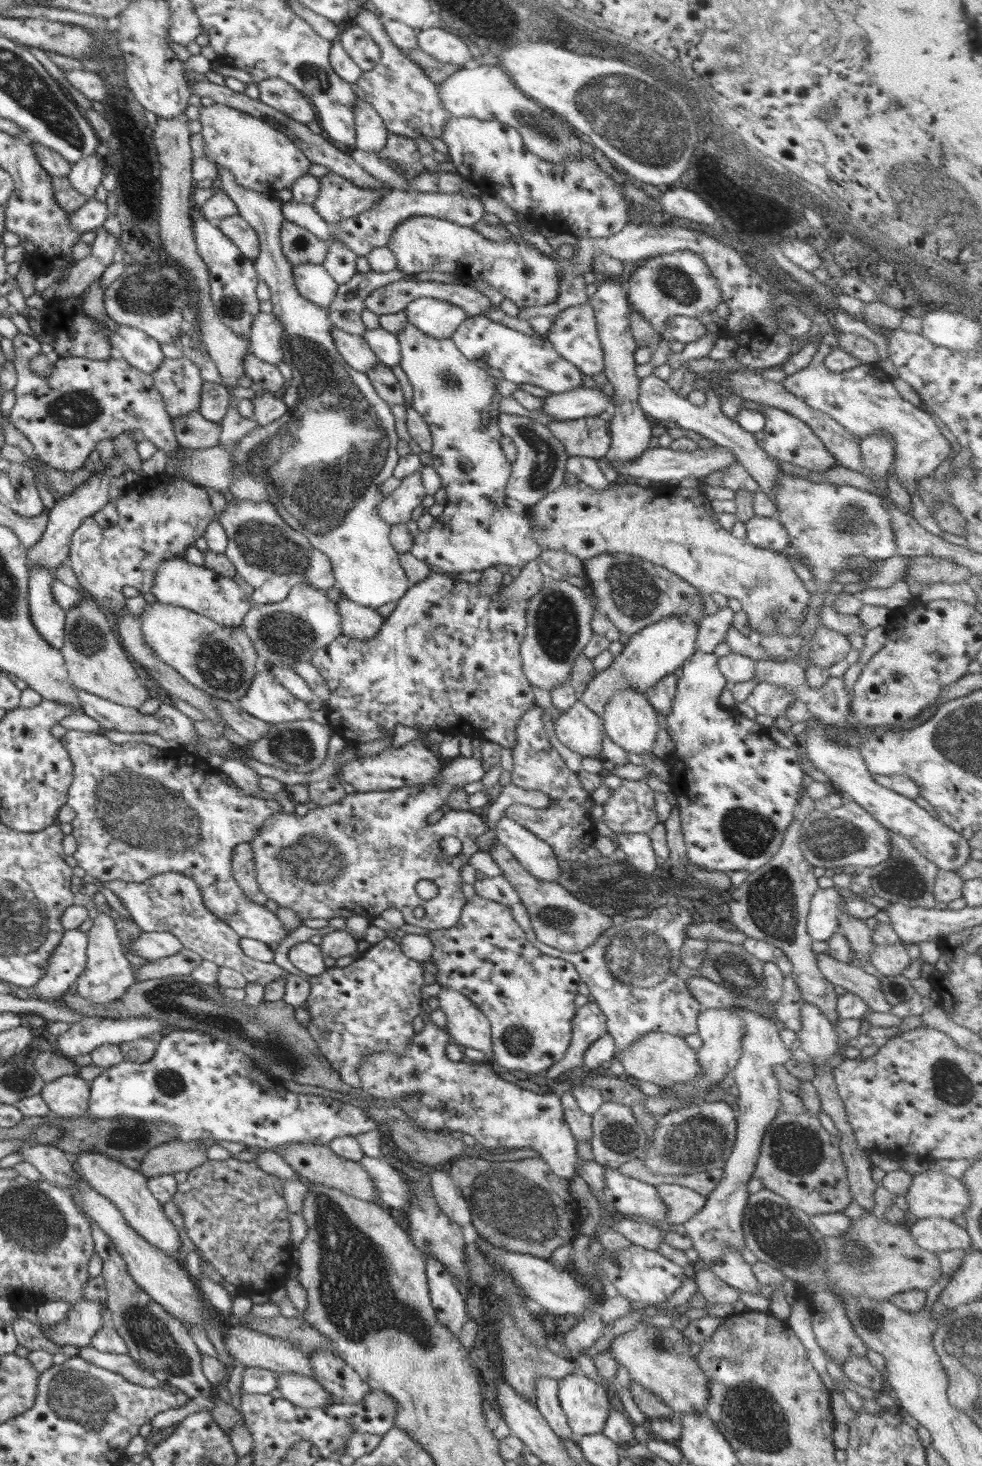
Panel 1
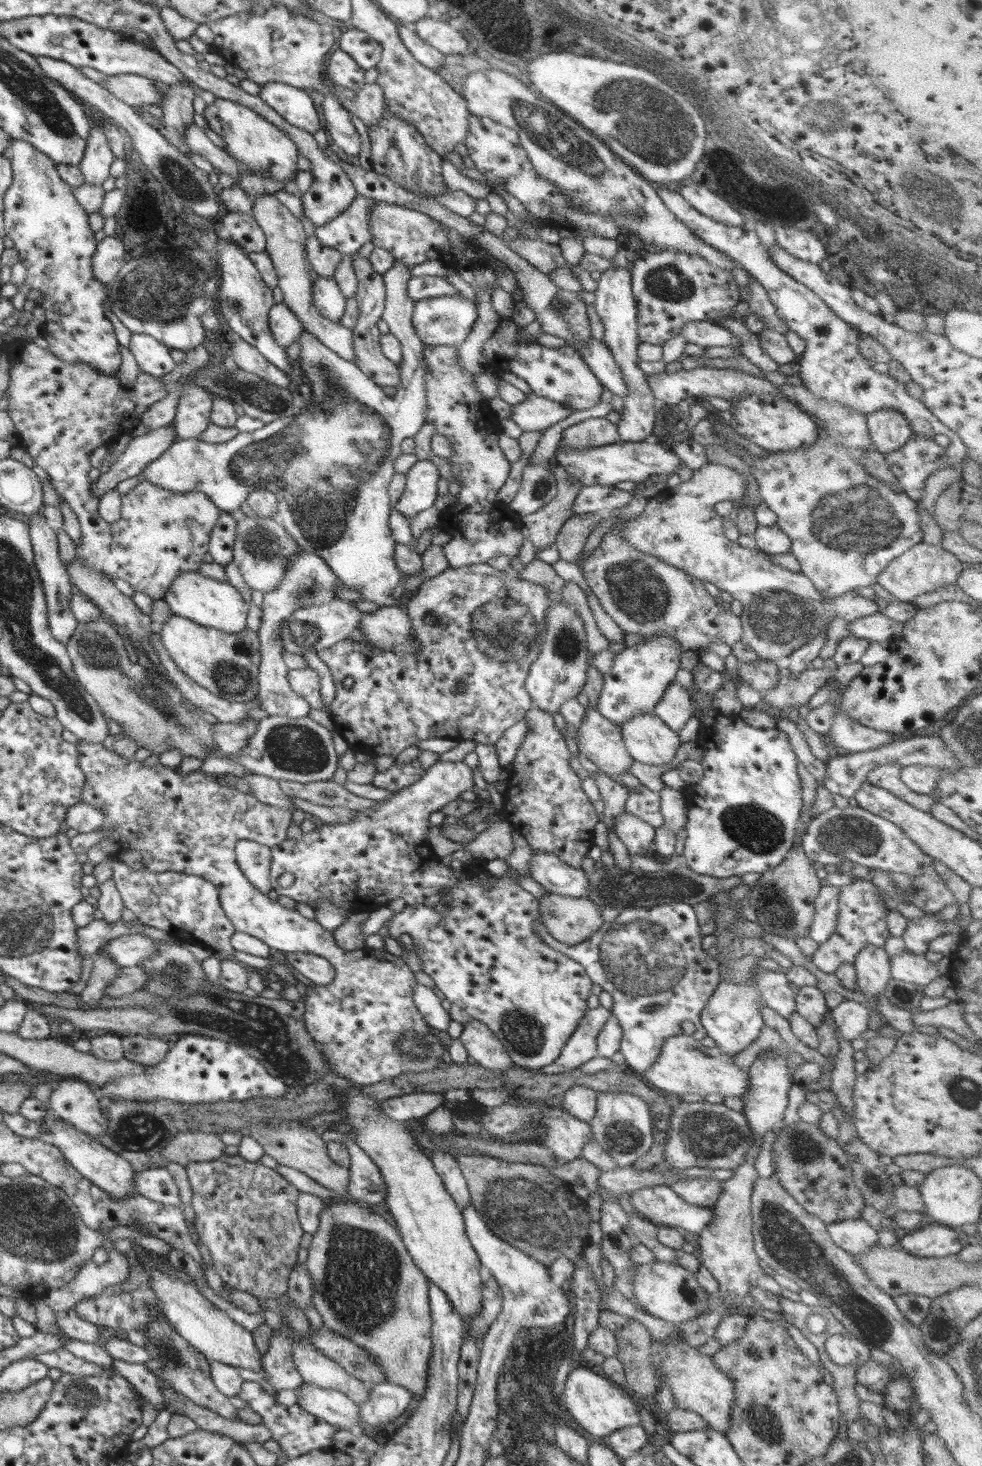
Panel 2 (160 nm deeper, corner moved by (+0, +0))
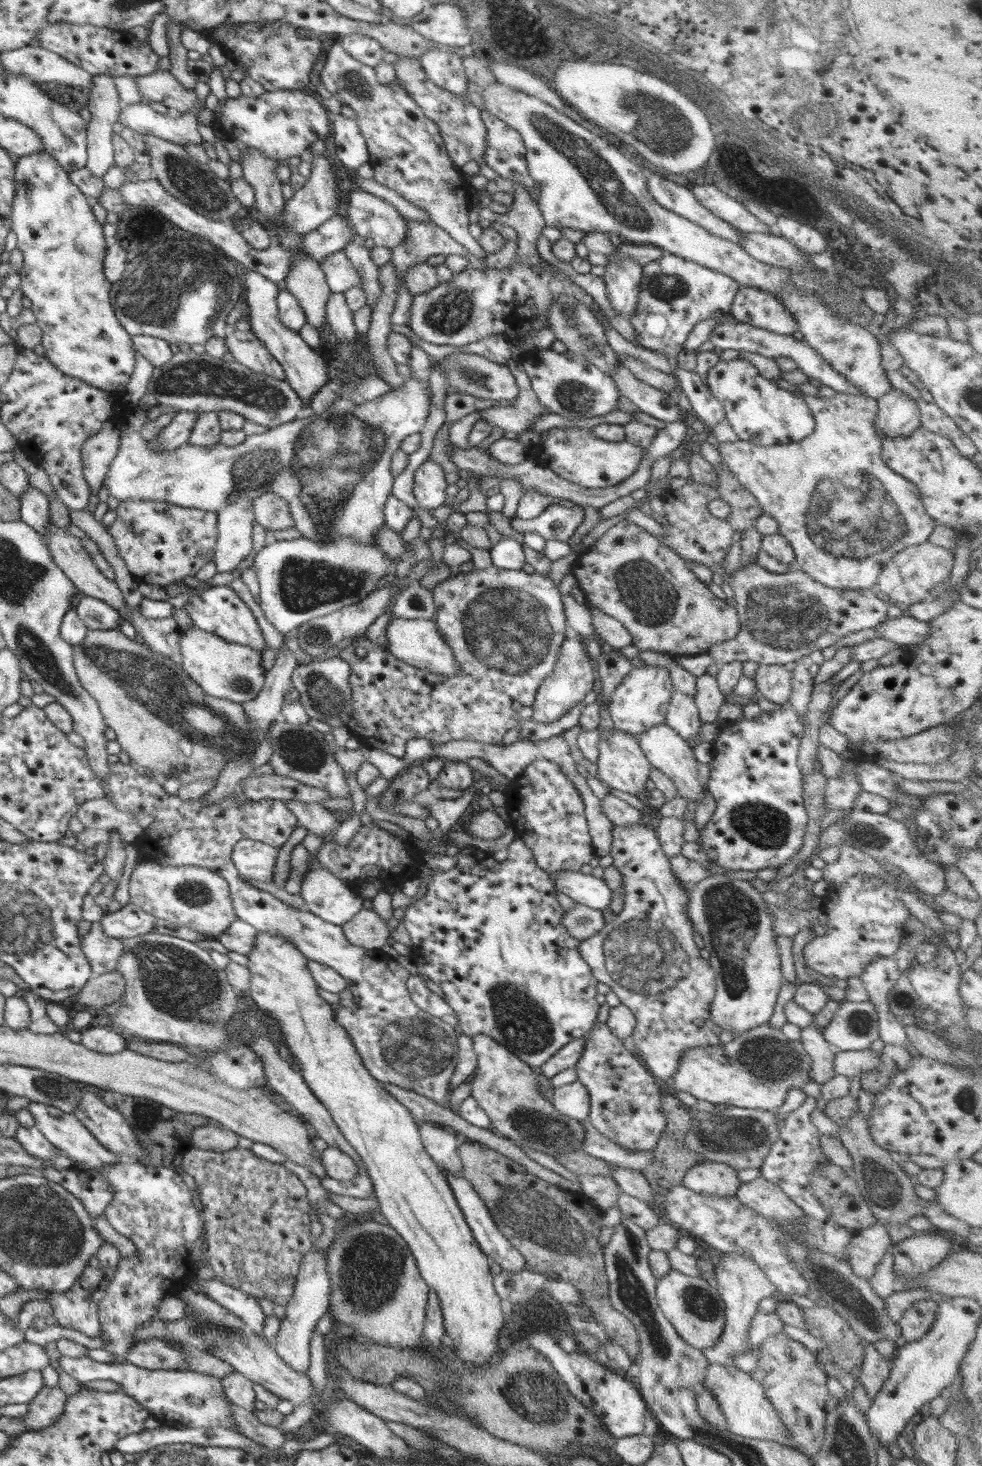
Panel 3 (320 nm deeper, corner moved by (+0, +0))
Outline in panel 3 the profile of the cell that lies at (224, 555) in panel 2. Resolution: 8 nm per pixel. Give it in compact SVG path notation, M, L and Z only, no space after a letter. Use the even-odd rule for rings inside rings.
M240 497L217 512L214 564L217 572L230 572L252 552L253 499Z

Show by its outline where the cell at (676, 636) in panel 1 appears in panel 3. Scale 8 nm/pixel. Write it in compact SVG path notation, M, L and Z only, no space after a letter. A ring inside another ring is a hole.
M645 663L645 667L632 667L628 676L614 690L608 706L613 725L631 735L642 734L645 730L662 724L668 712L674 686L666 668Z

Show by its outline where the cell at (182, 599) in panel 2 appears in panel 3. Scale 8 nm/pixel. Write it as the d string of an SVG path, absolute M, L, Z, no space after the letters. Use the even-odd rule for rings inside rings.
M227 585L212 586L210 589L202 591L201 594L194 594L186 603L184 610L192 618L193 626L204 630L204 632L215 634L226 642L251 646L260 653L267 647L254 614L246 603L234 593L234 590Z

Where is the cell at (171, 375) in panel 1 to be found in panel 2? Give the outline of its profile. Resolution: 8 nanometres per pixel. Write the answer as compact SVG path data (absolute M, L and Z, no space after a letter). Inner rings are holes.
M184 382L180 387L182 393L178 397L176 417L173 422L176 426L176 435L179 440L198 439L202 431L212 423L210 422L211 394L193 382Z

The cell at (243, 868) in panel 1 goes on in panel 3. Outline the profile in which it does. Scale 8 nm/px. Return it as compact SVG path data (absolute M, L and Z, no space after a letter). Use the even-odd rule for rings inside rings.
M252 839L239 840L231 852L233 865L242 877L261 882L273 881L276 858L275 846Z

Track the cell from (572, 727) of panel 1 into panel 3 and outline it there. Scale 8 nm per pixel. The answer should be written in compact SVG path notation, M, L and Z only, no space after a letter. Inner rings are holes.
M599 730L600 756L597 758L597 778L605 785L633 794L643 800L646 795L646 782L652 769L650 761L644 756L635 735L625 733L622 730Z

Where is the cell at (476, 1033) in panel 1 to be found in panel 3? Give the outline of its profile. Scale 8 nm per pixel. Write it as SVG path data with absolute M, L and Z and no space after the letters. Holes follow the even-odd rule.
M484 1034L472 1036L477 1065L474 1079L471 1081L471 1098L489 1116L491 1129L496 1133L511 1138L544 1152L544 1154L566 1154L578 1151L585 1139L582 1122L574 1120L557 1111L540 1091L539 1071L522 1062L505 1046Z

